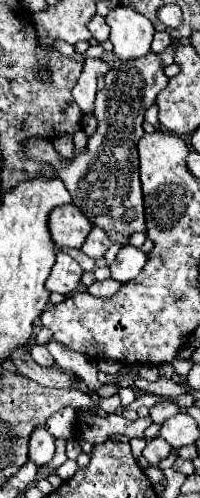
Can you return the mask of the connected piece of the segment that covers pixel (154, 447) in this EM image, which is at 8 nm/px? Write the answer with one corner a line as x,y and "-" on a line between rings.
156,436
156,438
152,438
152,440
146,440
146,448
144,448
144,458
152,464
152,466
156,466
156,462
160,462
160,460
164,460
168,454
170,454
170,450
172,450
172,446
170,444
166,444
166,440
162,440
160,436

